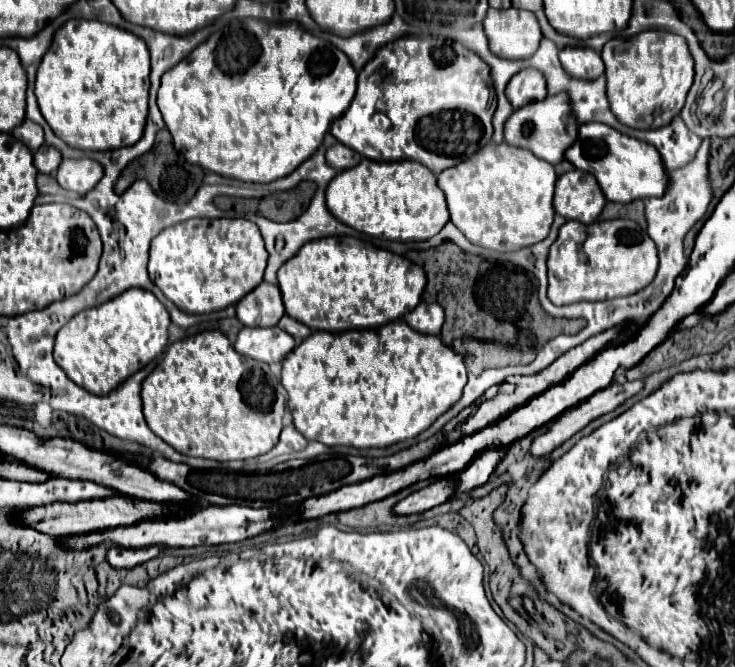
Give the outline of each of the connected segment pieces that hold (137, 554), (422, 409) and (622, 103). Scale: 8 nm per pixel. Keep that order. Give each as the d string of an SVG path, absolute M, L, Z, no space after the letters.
M109 548L107 560L115 568L133 568L141 562L157 558L161 548Z
M389 322L381 328L371 328L371 330L349 330L349 332L325 332L317 330L311 336L307 336L289 356L283 360L283 370L281 370L281 384L287 390L287 406L293 414L293 422L297 430L307 438L307 440L317 440L327 446L353 446L353 448L387 448L395 442L417 438L423 430L427 430L441 414L445 414L455 402L459 402L463 388L467 384L467 372L463 358L453 352L447 344L441 342L439 336L421 336L419 332L413 332L405 322Z
M645 30L631 38L613 38L603 46L607 96L611 112L621 124L655 130L681 112L687 92L693 84L693 58L683 36L665 30Z

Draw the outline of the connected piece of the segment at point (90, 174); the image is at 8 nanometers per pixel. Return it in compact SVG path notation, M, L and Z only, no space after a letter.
M81 158L81 160L63 160L57 168L57 182L71 192L77 194L87 194L89 190L95 188L95 184L101 180L103 168L99 162Z

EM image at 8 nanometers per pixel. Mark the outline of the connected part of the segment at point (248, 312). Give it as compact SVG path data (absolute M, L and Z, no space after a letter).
M261 282L237 304L237 318L243 326L275 326L285 314L281 292L275 284Z

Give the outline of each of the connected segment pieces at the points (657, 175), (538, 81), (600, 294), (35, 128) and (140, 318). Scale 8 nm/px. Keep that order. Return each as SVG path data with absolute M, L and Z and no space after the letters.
M587 122L579 126L579 136L573 148L565 152L565 160L569 160L577 170L593 174L605 198L611 202L627 204L639 198L663 196L669 184L661 156L651 144L629 138L617 132L615 128L609 128L607 124L599 124L599 122Z
M531 68L521 70L509 80L505 94L515 110L523 108L525 104L531 104L533 100L543 100L547 96L545 78L539 70L531 70Z
M597 220L589 226L565 222L551 246L547 298L555 306L575 302L599 302L617 296L631 296L643 290L657 272L657 248L645 230L633 220Z
M23 120L15 130L13 136L21 140L31 152L35 152L43 144L43 128L31 120Z
M125 290L115 300L73 316L55 338L57 366L91 394L109 394L131 374L163 354L169 338L169 312L149 290Z

